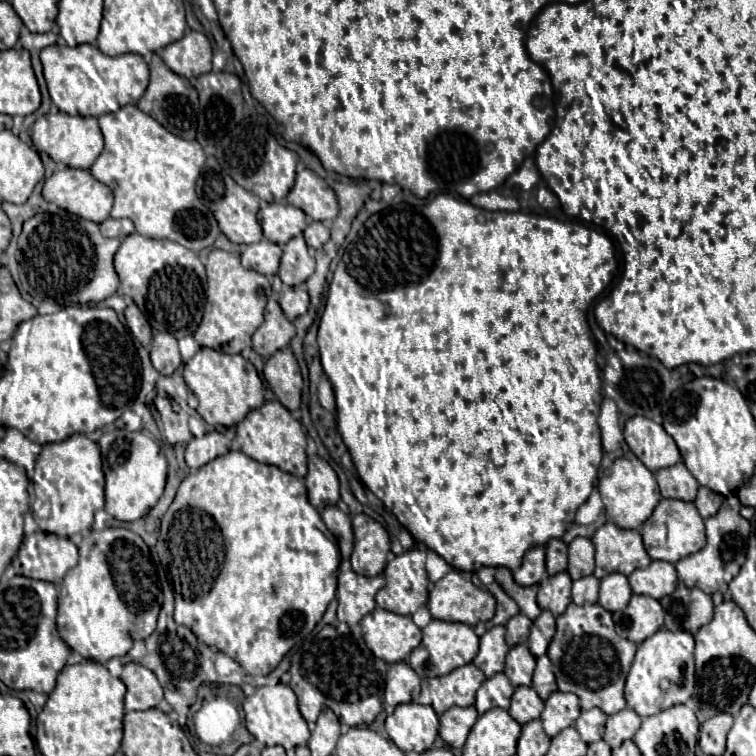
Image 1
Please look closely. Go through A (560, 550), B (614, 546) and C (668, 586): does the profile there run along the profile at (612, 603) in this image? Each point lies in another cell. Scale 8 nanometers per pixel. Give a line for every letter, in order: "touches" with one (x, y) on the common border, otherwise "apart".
A: apart
B: touches (612, 573)
C: touches (629, 585)

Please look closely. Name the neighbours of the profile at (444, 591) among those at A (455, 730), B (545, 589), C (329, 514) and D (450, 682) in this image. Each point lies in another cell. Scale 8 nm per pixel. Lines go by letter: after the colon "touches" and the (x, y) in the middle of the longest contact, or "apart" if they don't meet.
A: apart
B: apart
C: apart
D: apart

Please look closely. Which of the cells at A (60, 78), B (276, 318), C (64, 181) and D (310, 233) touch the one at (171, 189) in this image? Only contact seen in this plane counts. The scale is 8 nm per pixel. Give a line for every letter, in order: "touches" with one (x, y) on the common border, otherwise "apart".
A: touches (116, 109)
B: apart
C: touches (107, 187)
D: apart

